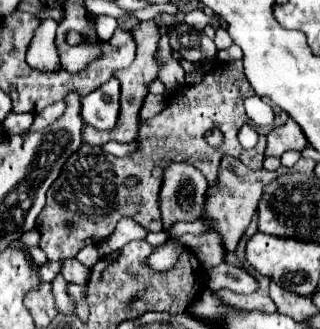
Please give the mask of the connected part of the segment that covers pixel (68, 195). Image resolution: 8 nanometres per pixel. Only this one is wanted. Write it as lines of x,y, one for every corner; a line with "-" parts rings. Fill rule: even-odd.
236,60
236,62
220,62
216,64
216,68
208,70
204,80
196,86
182,86
178,88
172,96
168,96
168,106
166,110
162,110
158,116
142,122
140,126
140,146
138,146
138,152
134,152
132,156
128,158
116,158
112,154
106,154
102,148
92,148
88,144
82,144
78,152
74,152
60,176
56,178
56,182
48,188
48,194
46,194
46,206
44,210
40,212
38,220
36,220
36,230
40,232
40,248
46,252
48,258
72,258
78,254
78,250
82,250
84,246
88,244
98,244
100,240
104,240
106,236
110,236
116,228
116,222
122,218
122,216
130,216
134,218
138,224
146,226
148,230
152,232
160,232
162,230
162,218
160,218
160,208
158,208
158,192
160,192
160,178
164,174
164,166
172,160
188,160
192,162
198,170
202,170
202,174
206,176
206,180
210,184
216,184
216,176
218,176
218,166
220,166
220,158
224,154
224,150
230,150
230,154
234,158
242,158
244,164
248,164
250,168
260,168
262,166
262,154
256,152
256,150
244,150
238,142
238,130
244,126
244,124
250,124
256,131
260,131
260,128
264,128
264,132
270,130
270,126
258,126
246,116
244,112
244,98
248,96
254,96
256,92
252,90
250,82
246,80
244,76
244,68
242,68
242,60
-
218,128
224,136
224,142
222,146
218,148
212,148
206,144
204,136
206,132
-
128,176
134,176
136,178
136,186
134,188
128,188
124,184
124,180

